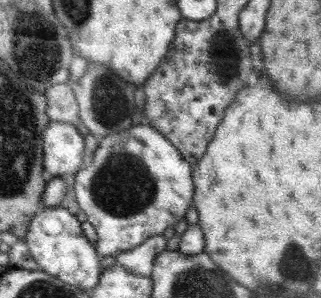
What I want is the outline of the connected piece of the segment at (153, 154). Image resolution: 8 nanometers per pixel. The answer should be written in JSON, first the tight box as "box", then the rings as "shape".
{"box":[74,121,194,257],"shape":[[[137,121],[130,128],[118,131],[116,133],[105,136],[100,142],[96,151],[93,153],[92,162],[86,168],[81,168],[74,176],[74,192],[76,193],[76,200],[79,204],[80,210],[87,216],[87,221],[92,224],[98,239],[96,241],[95,249],[100,253],[100,256],[114,256],[116,257],[121,252],[131,251],[132,248],[136,248],[139,244],[142,244],[145,240],[148,240],[151,236],[157,234],[163,234],[166,228],[175,227],[182,218],[186,216],[186,212],[193,204],[194,196],[194,183],[192,178],[191,164],[178,152],[175,146],[172,146],[168,139],[158,132],[155,128],[143,124],[141,121]]]}

